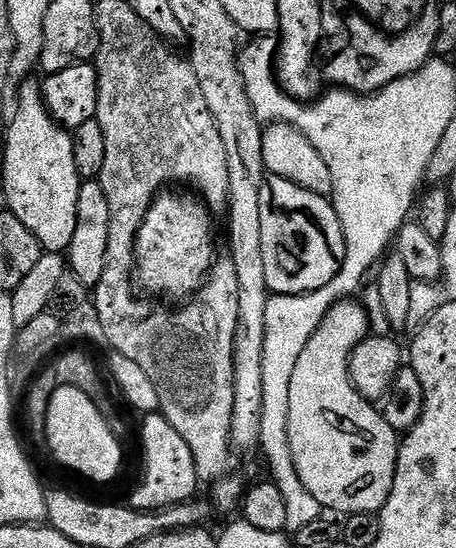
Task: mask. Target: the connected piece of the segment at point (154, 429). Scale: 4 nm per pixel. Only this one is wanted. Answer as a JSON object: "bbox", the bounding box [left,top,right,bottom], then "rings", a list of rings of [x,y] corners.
{"bbox":[127,413,199,511],"rings":[[[149,413],[141,423],[141,459],[145,462],[145,472],[141,475],[141,484],[127,499],[128,506],[134,511],[162,511],[164,507],[188,503],[199,486],[199,480],[193,468],[193,458],[187,441],[171,429],[171,425],[160,413]]]}

